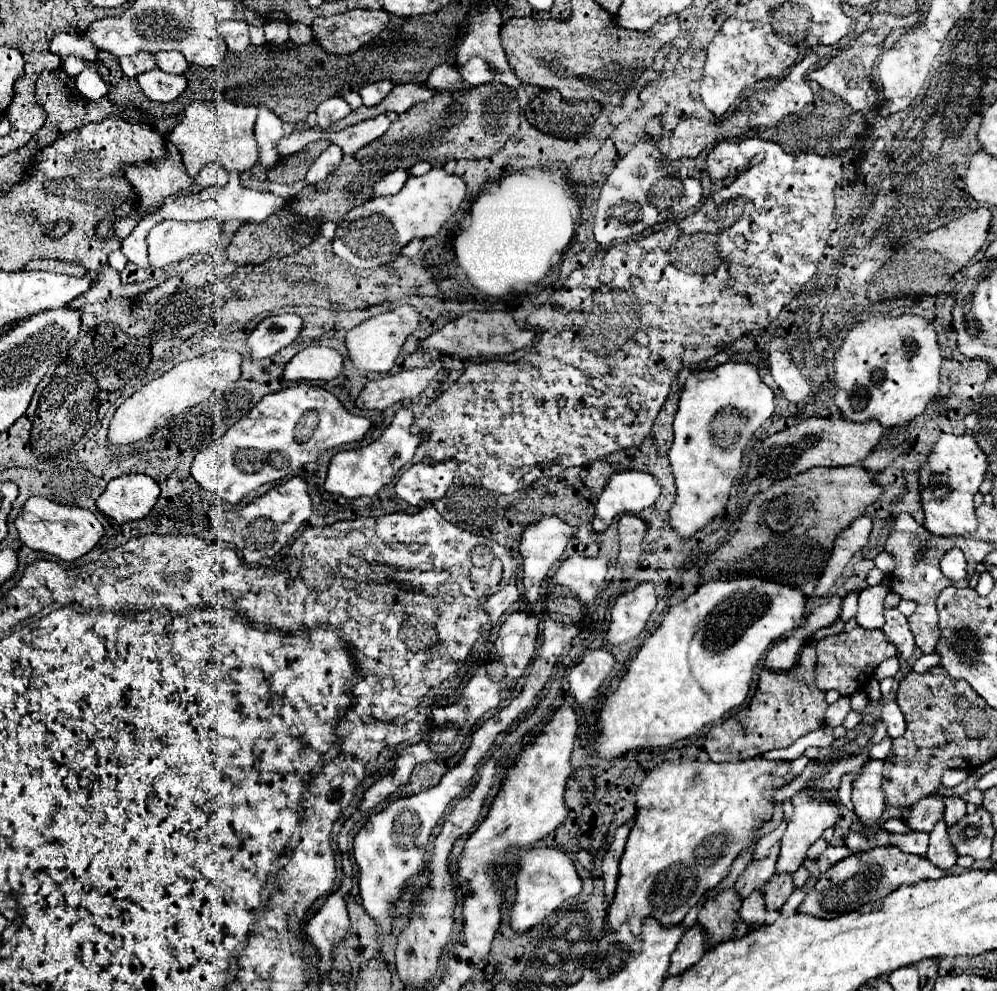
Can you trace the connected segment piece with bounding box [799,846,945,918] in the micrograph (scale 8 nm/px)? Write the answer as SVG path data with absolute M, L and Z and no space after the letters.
M895 846L873 848L869 852L851 854L841 862L837 862L833 868L829 868L829 872L821 874L817 884L807 892L807 896L799 904L799 912L811 914L817 918L837 918L845 912L861 908L863 904L877 902L889 896L901 884L917 884L921 880L935 880L941 876L945 876L945 872L929 864L929 860L923 856L901 852Z

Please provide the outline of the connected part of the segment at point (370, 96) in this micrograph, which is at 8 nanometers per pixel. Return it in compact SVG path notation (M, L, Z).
M379 80L379 82L373 82L373 84L367 84L365 88L361 88L359 90L359 94L361 94L361 100L363 100L363 104L365 106L375 106L375 104L379 104L391 90L393 90L393 82L391 80Z

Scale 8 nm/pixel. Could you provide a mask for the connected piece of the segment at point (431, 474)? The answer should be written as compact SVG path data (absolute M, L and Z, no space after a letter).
M437 462L437 464L413 464L405 470L397 484L397 496L412 506L420 506L423 500L439 500L445 496L453 482L457 462Z

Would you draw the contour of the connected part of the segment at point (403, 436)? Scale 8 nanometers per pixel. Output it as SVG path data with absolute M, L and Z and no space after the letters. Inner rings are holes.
M399 408L389 428L373 444L367 444L357 450L337 452L329 464L325 490L331 494L341 494L345 498L375 496L385 484L389 484L397 476L401 468L405 468L411 462L415 454L421 436L411 432L411 424L413 424L413 412L407 408Z

